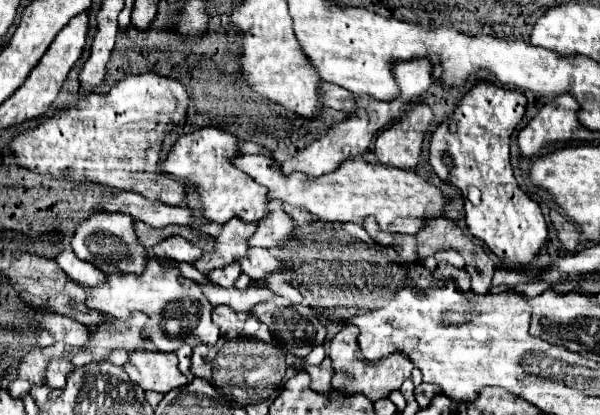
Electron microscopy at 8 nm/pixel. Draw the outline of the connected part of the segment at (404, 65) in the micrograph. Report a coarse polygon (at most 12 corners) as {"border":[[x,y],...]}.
{"border":[[426,58],[400,60],[392,74],[414,98],[434,82]]}

